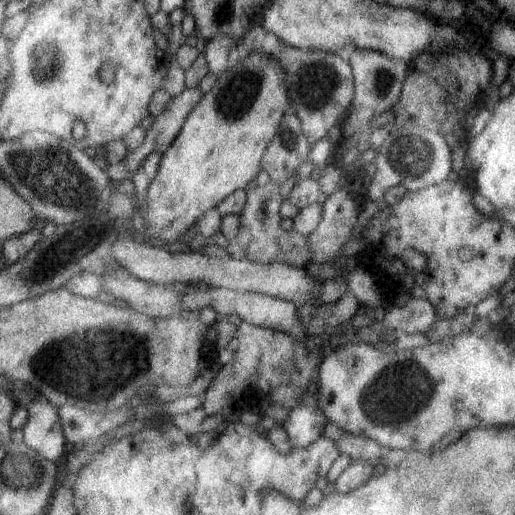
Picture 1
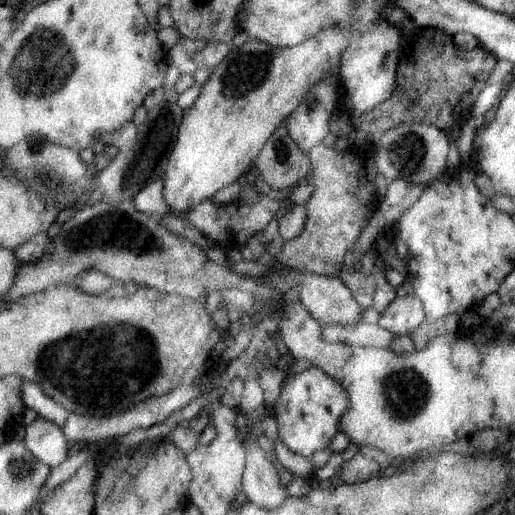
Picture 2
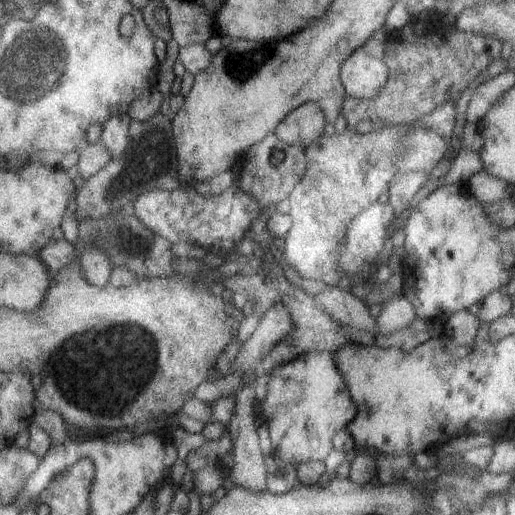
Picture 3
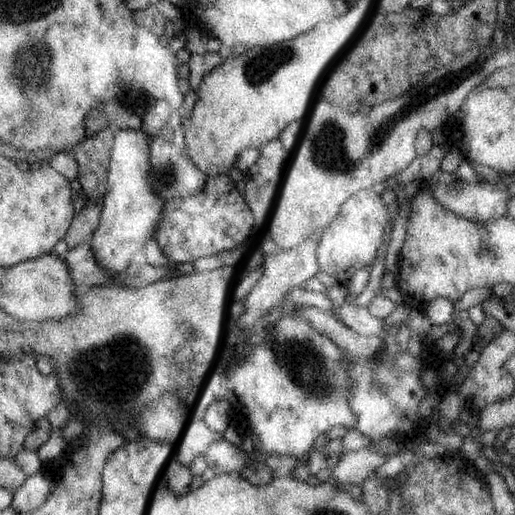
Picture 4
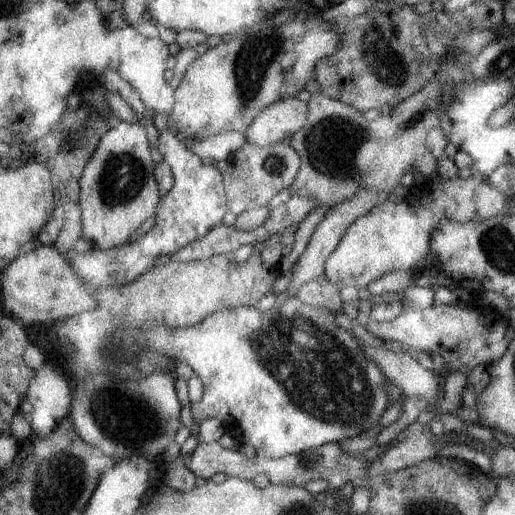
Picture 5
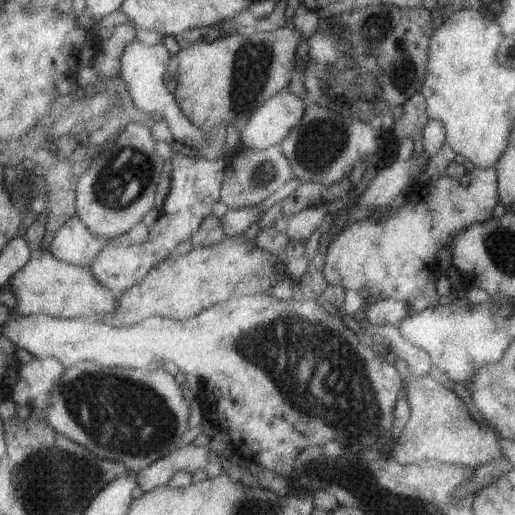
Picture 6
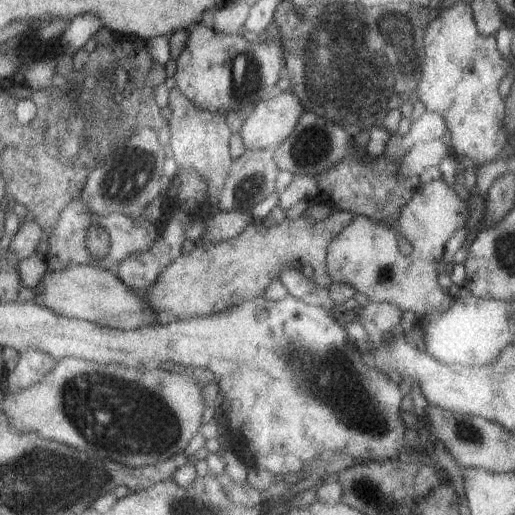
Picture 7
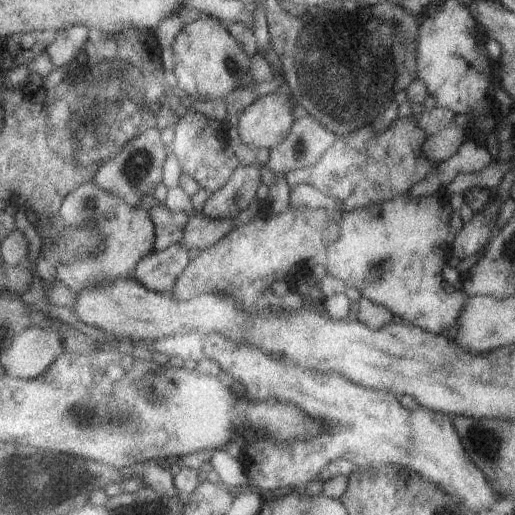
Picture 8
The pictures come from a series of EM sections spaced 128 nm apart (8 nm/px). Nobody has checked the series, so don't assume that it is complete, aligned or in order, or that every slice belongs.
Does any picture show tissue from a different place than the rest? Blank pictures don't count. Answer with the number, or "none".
none

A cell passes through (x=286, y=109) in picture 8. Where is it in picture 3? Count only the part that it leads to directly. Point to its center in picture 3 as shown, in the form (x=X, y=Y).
(x=300, y=127)

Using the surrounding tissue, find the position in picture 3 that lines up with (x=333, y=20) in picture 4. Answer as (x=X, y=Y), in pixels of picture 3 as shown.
(x=315, y=12)

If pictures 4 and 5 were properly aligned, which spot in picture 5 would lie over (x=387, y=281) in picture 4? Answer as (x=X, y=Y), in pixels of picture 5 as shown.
(x=396, y=285)

